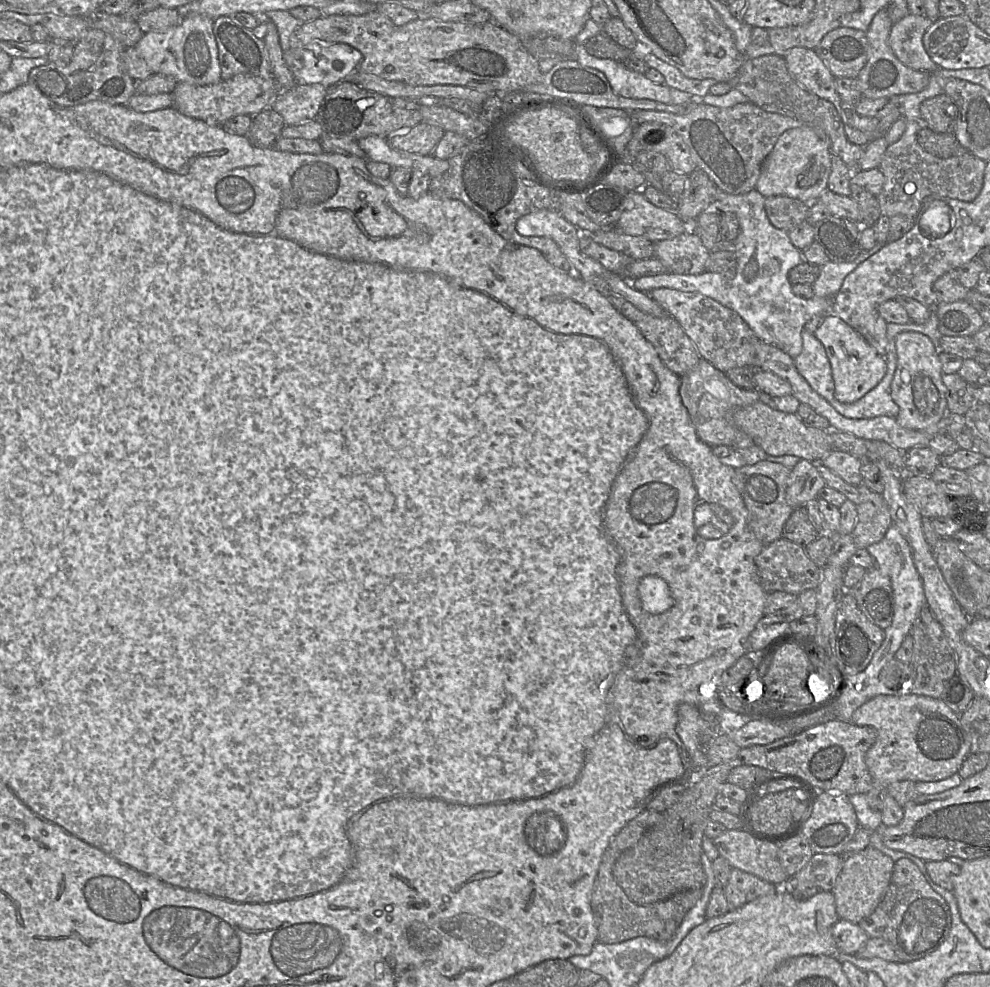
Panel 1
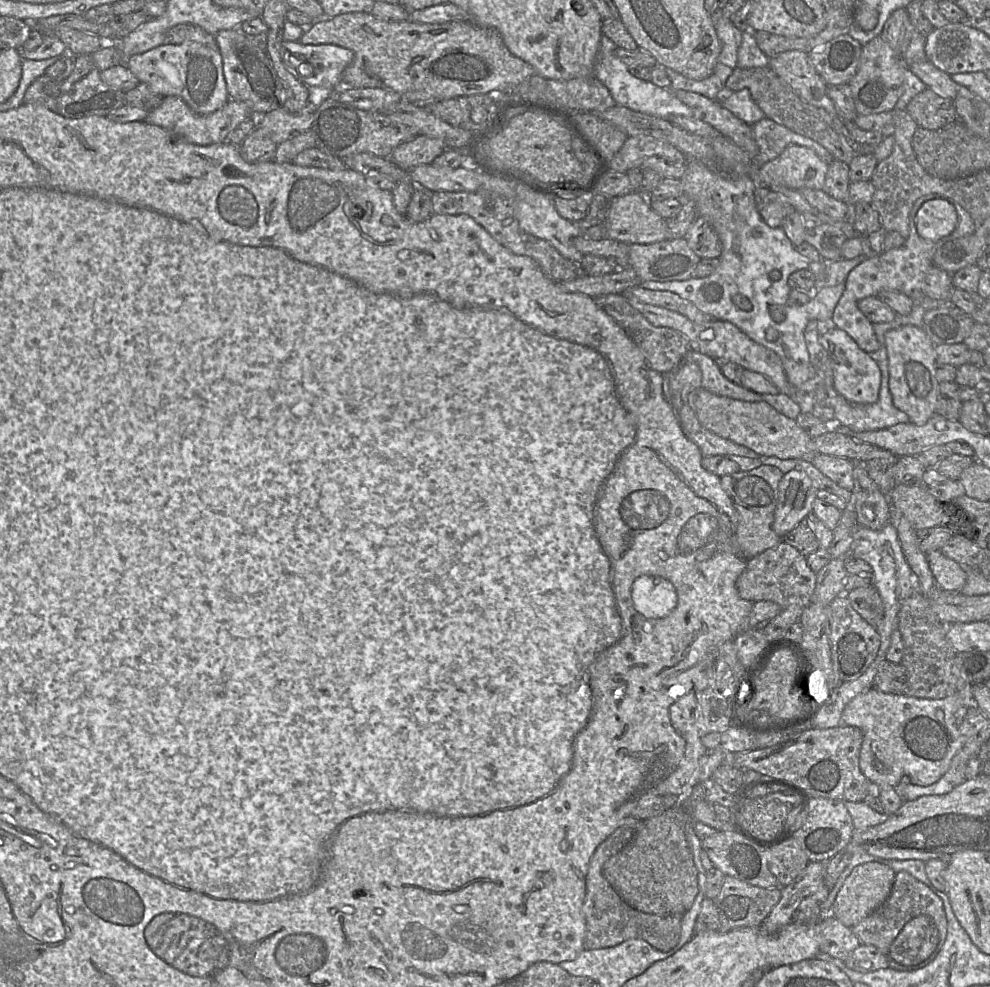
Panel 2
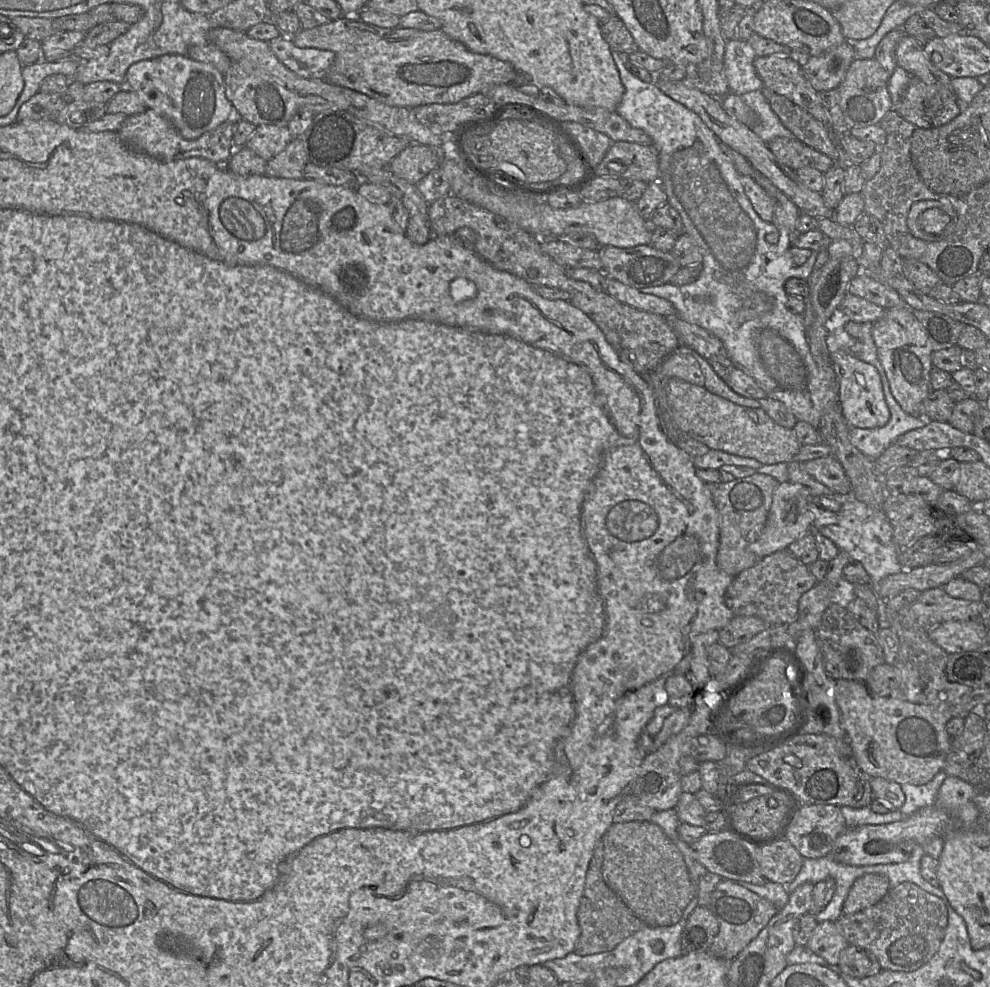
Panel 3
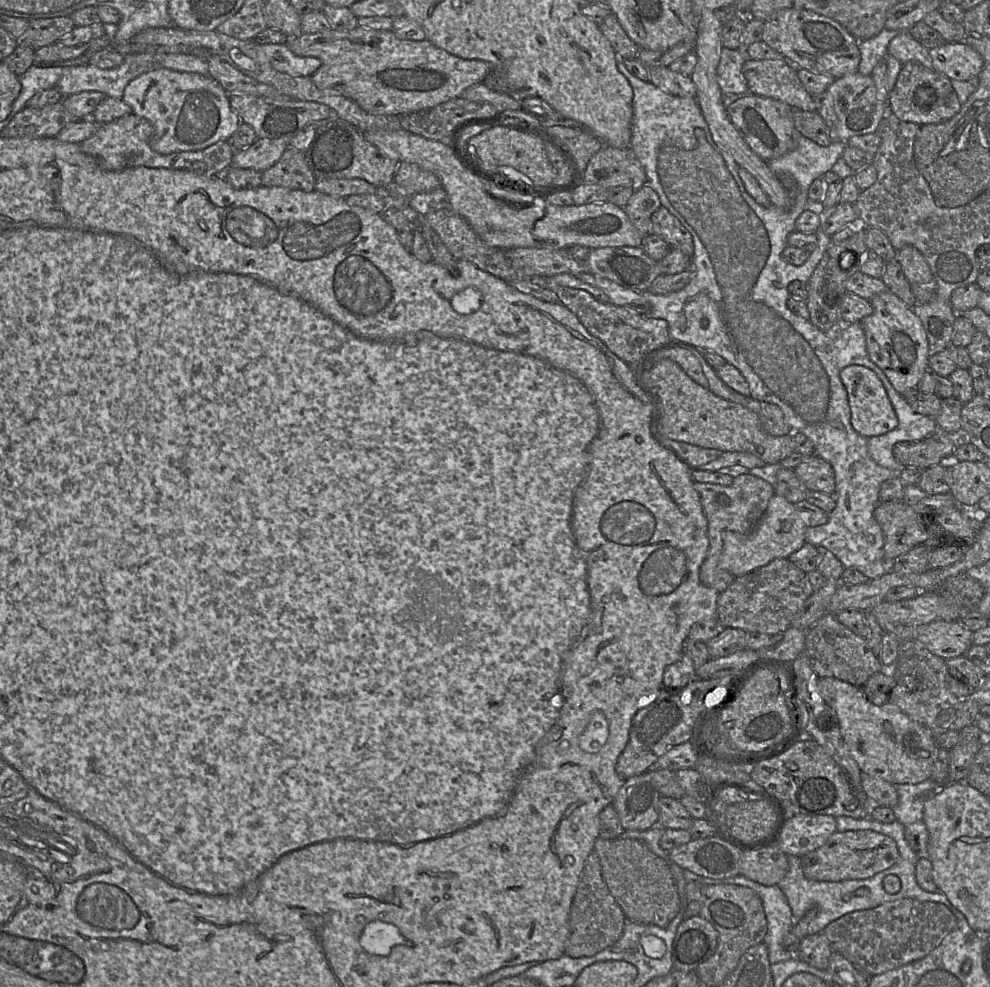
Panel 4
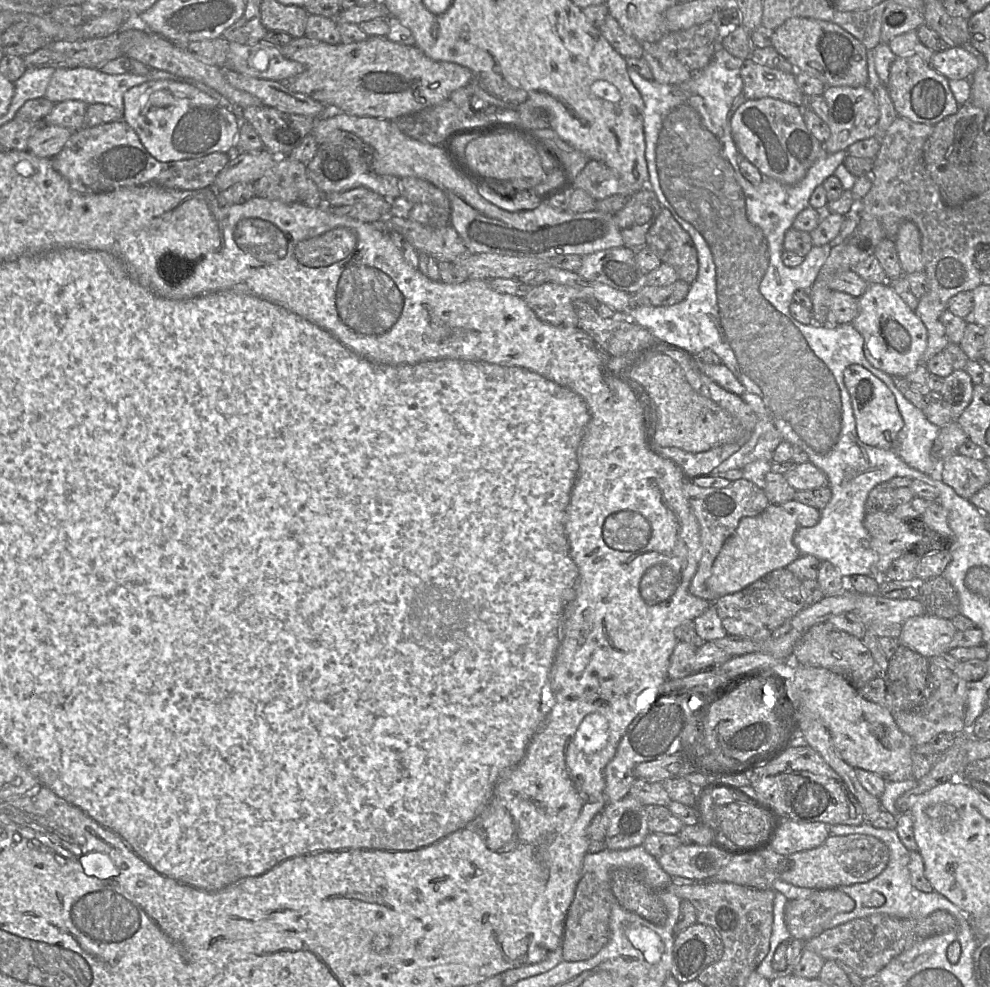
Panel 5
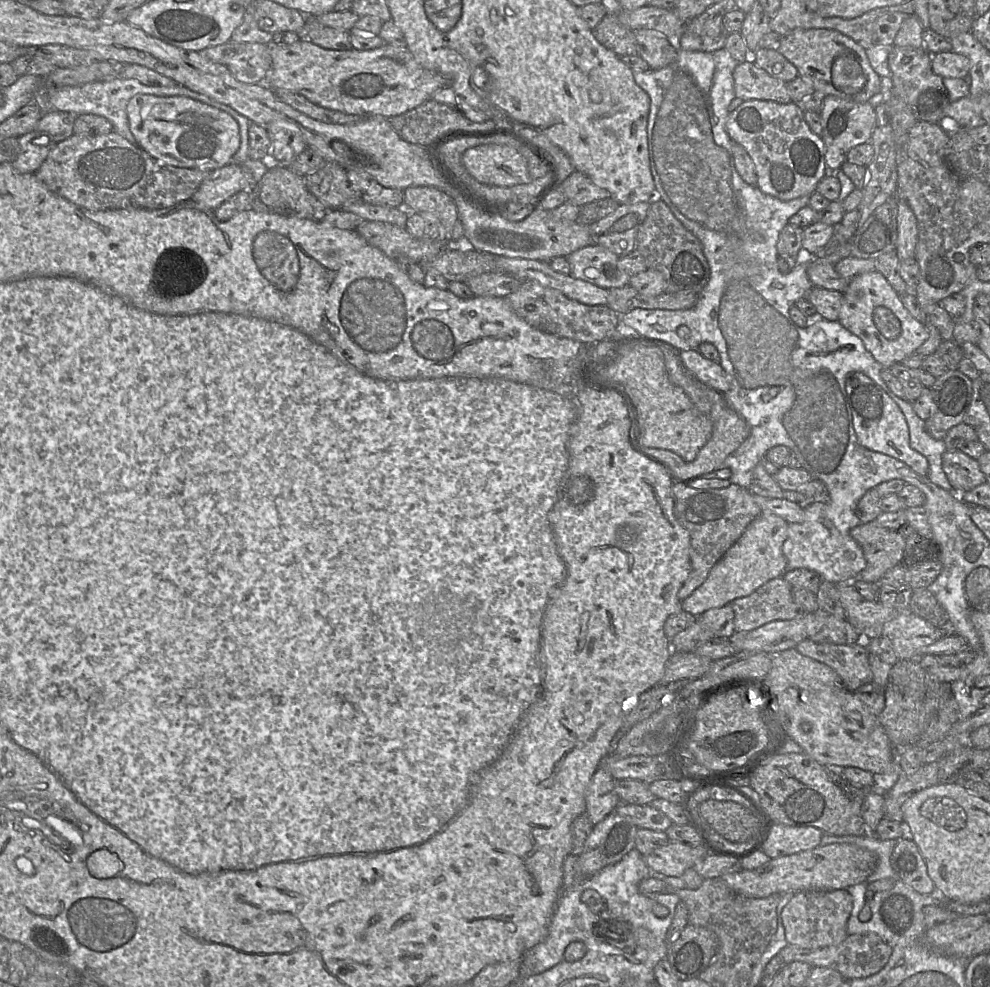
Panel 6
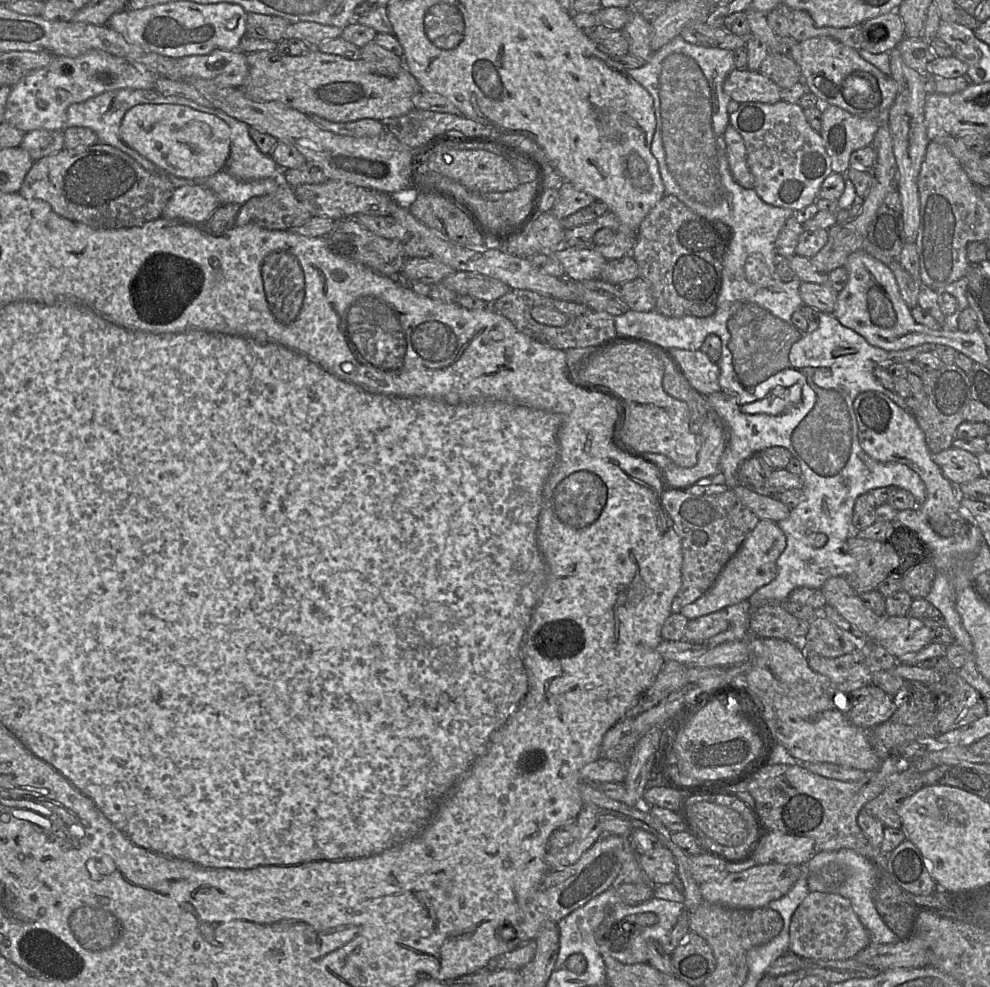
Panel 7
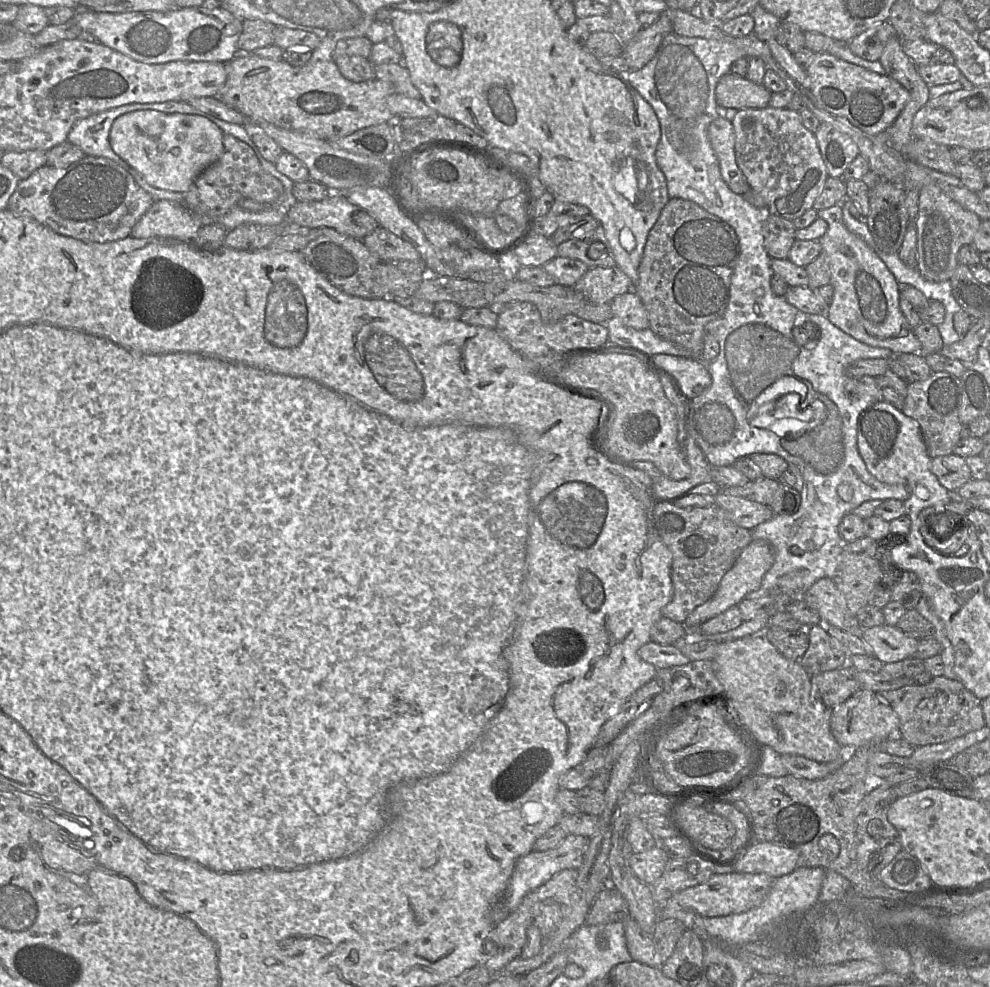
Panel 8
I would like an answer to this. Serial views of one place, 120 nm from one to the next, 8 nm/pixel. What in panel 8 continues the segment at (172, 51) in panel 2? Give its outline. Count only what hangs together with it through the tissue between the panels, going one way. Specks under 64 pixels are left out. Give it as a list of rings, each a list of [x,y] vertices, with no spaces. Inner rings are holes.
[[[137,110],[123,114],[113,122],[109,141],[128,169],[136,170],[148,184],[163,190],[185,192],[208,166],[221,157],[224,151],[223,135],[222,130],[204,116]]]

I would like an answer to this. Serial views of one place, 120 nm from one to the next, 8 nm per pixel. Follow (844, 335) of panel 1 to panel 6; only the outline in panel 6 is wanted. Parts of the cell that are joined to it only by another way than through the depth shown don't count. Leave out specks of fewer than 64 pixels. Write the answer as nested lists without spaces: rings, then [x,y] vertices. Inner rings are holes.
[[[858,371],[851,372],[846,376],[845,390],[847,405],[852,415],[853,428],[858,441],[872,451],[883,453],[904,462],[918,474],[927,477],[928,460],[911,448],[909,428],[905,416],[888,393],[869,376]]]

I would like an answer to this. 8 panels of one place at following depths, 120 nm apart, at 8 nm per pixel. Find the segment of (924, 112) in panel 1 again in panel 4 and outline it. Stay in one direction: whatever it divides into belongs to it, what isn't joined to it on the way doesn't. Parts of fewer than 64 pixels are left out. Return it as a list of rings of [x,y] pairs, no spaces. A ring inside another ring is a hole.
[[[916,61],[902,63],[894,88],[888,97],[889,112],[895,114],[900,120],[912,122],[918,126],[944,122],[956,115],[961,106],[951,79]]]

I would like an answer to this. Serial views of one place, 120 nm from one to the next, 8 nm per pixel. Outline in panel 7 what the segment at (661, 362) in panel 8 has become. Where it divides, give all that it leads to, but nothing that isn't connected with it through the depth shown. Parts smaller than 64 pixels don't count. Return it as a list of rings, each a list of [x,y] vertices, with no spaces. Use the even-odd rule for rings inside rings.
[[[667,349],[667,351],[670,360],[680,368],[685,379],[700,394],[707,397],[719,390],[719,367],[700,349],[696,351]]]

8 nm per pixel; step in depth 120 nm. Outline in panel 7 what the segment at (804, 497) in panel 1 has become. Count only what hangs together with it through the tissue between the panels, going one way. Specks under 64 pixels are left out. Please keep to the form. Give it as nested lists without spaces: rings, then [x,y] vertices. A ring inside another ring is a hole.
[[[760,519],[736,553],[724,565],[712,586],[697,600],[685,605],[681,613],[688,619],[704,616],[748,598],[777,575],[777,559],[786,547],[786,536],[777,522]]]

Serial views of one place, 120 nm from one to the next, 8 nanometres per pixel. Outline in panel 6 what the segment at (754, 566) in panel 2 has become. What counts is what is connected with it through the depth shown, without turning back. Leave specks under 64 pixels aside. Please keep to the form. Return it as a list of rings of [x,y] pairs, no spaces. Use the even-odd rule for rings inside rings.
[[[783,576],[780,577],[776,577],[773,578],[769,581],[767,581],[766,583],[764,583],[763,585],[761,585],[760,587],[758,587],[754,592],[752,592],[751,594],[747,595],[747,596],[743,596],[740,598],[737,598],[735,600],[733,600],[731,602],[731,606],[733,608],[734,611],[734,629],[735,631],[749,631],[749,630],[753,630],[755,628],[758,628],[766,623],[772,622],[772,621],[776,621],[776,620],[790,620],[796,617],[800,617],[801,615],[803,615],[804,613],[811,613],[811,612],[805,612],[793,599],[793,593],[792,593],[792,586],[784,579]]]

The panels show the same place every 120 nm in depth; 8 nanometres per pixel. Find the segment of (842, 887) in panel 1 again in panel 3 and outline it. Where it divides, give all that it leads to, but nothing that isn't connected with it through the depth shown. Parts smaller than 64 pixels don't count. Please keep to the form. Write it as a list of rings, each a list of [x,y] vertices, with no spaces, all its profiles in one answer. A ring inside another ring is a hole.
[[[869,873],[859,877],[847,895],[842,916],[852,915],[876,905],[889,890],[889,880],[883,875]]]

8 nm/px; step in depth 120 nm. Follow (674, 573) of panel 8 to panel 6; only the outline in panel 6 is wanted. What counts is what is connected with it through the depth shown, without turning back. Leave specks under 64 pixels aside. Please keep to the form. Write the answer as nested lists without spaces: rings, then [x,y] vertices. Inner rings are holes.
[[[674,481],[671,491],[678,521],[690,534],[691,571],[678,591],[683,601],[707,578],[714,564],[739,539],[746,527],[762,513],[749,488],[730,483],[725,488],[696,488],[690,481]]]

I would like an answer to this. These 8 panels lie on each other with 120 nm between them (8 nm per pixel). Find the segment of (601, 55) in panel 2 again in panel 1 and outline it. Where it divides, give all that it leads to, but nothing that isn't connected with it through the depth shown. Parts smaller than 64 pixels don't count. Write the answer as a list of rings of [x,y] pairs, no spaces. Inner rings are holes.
[[[584,44],[576,45],[573,57],[580,65],[602,72],[614,94],[631,99],[649,99],[671,104],[670,88],[650,81],[644,74],[630,70],[625,63],[601,59],[589,54]]]

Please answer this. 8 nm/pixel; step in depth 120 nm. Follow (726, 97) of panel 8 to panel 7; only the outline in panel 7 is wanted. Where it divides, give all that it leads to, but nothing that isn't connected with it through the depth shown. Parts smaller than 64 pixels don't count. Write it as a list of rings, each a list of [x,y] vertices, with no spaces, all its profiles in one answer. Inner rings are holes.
[[[733,69],[726,77],[723,91],[738,103],[773,104],[781,100],[781,88],[759,71]]]

